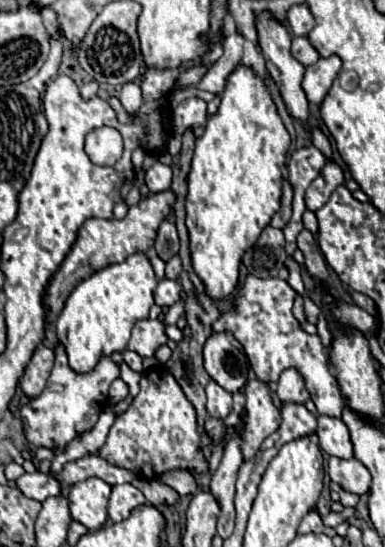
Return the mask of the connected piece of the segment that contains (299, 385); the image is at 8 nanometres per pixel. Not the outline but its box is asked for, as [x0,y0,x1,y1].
[276,369,308,405]

